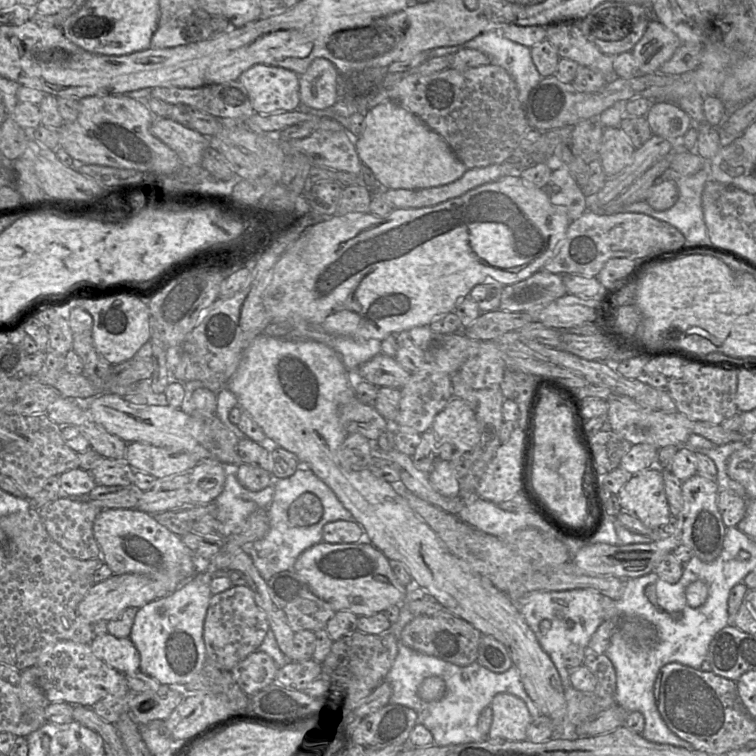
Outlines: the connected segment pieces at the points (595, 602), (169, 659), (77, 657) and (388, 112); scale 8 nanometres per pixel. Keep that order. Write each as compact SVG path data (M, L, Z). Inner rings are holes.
M574 589L533 592L515 603L518 604L520 613L534 632L541 647L557 668L564 689L571 687L571 672L566 669L563 656L571 645L587 648L601 623L613 619L613 607L610 605L613 600L591 589Z
M194 556L194 566L196 573L182 581L174 592L138 608L129 635L140 656L140 671L162 685L190 682L202 670L207 659L203 626L213 595L210 583L217 565Z
M70 640L53 641L42 650L35 666L36 682L50 702L91 707L109 695L123 697L134 694L130 691L124 674L98 659L88 644Z
M387 100L365 115L364 130L355 138L355 147L363 165L388 189L425 189L452 183L467 167L456 157L448 143L413 113Z

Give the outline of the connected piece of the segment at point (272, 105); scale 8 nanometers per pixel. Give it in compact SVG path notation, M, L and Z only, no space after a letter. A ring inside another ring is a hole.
M256 64L238 80L246 88L255 113L293 111L301 106L299 75L291 70Z

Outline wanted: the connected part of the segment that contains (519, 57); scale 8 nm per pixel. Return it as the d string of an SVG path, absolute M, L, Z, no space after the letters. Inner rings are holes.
M496 29L496 30L488 31L481 35L478 35L474 37L473 39L460 45L434 48L428 51L428 54L429 54L429 58L444 56L444 55L453 55L454 53L458 52L461 49L479 50L480 52L484 53L489 58L491 64L500 66L503 69L505 69L516 84L516 87L518 90L518 98L524 110L524 105L527 101L530 91L543 78L539 74L538 70L536 69L532 61L530 48L506 39L502 35L502 30Z

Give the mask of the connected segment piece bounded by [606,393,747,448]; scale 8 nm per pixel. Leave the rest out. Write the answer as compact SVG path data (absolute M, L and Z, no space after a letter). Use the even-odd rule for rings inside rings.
M614 395L607 400L608 412L606 421L611 430L629 441L632 445L646 443L663 448L666 446L686 445L686 441L692 434L701 435L710 440L714 446L721 446L733 441L746 441L747 434L738 431L726 431L718 424L692 420L681 412L664 413L660 411L647 410L629 397Z

